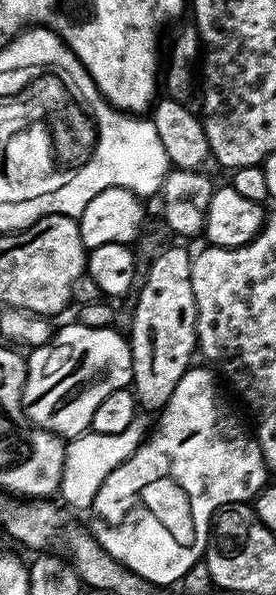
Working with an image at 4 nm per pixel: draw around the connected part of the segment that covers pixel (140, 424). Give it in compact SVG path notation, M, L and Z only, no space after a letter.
M138 414L134 422L130 422L130 426L126 426L126 430L120 431L119 434L98 434L89 430L67 441L64 446L64 465L58 489L59 499L72 508L91 509L102 482L106 482L108 475L118 470L118 466L122 466L122 462L132 457L144 443L150 431L147 419L149 420L147 415Z

